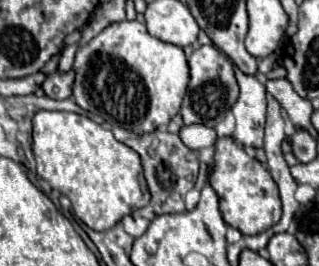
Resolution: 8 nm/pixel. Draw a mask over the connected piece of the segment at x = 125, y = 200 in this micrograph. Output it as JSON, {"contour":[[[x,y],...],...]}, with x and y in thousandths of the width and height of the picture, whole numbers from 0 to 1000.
{"contour":[[[119,417],[107,432],[113,650],[226,756],[232,808],[295,868],[351,861],[382,816],[470,763],[470,718],[439,590],[401,545],[357,523],[270,432],[207,417]]]}

